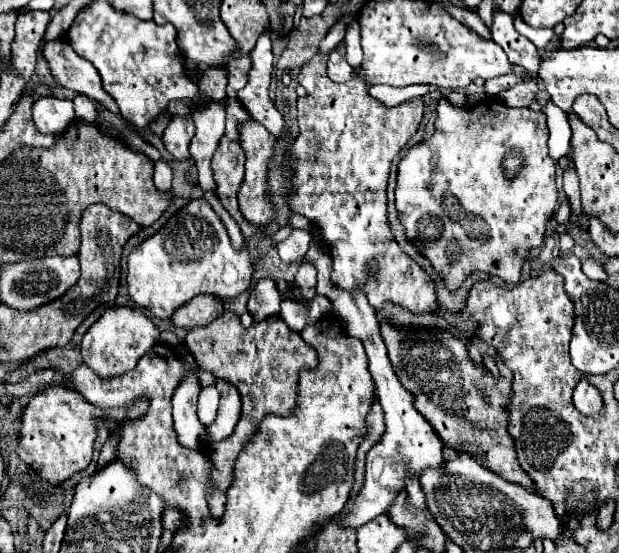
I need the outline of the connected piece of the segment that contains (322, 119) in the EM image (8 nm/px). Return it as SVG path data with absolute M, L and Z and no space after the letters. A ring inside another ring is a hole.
M316 55L308 61L298 75L298 83L308 91L308 97L298 99L298 121L300 121L300 135L298 139L284 151L290 169L290 183L292 187L286 191L286 205L292 213L300 213L310 219L312 227L320 231L318 243L330 253L332 257L332 283L338 289L362 289L370 301L370 305L378 311L384 301L394 301L410 311L424 315L436 311L436 295L434 283L428 279L424 269L420 269L408 255L400 251L400 247L392 241L390 225L386 221L386 183L390 173L390 163L394 155L406 145L406 141L418 131L424 101L416 97L396 107L386 107L372 99L366 91L368 85L360 79L358 69L354 69L354 77L346 83L334 83L326 75L326 61L328 55Z

